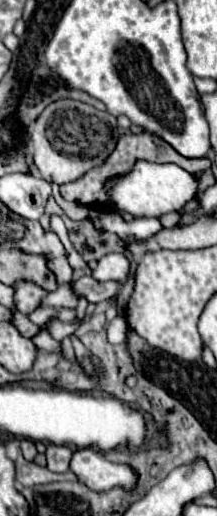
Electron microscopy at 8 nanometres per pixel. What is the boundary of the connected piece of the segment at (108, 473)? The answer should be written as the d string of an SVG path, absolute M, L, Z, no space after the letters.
M89 448L75 450L73 456L71 456L71 470L75 472L75 476L85 486L89 486L95 492L107 492L107 490L111 490L115 486L123 486L125 490L133 490L135 488L135 478L137 478L135 472L129 466L125 466L125 464L113 464L113 462L105 460L105 456L101 452L97 452L97 450L89 450Z

